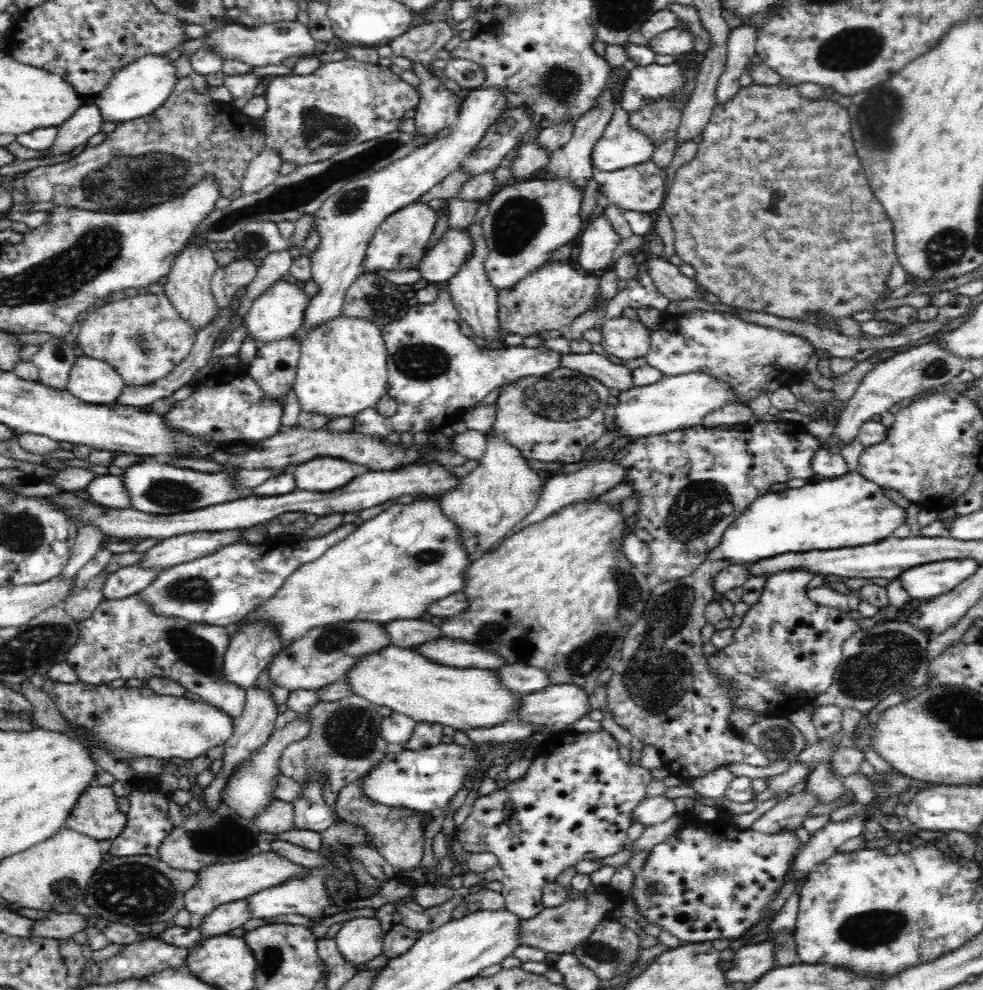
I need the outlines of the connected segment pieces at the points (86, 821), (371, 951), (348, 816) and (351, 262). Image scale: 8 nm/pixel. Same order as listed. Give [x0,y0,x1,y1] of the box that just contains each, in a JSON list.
[[65,784,128,841],[335,917,383,965],[335,779,434,872],[293,86,507,343]]

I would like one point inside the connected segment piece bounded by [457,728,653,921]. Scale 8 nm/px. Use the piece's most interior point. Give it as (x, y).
(575, 802)

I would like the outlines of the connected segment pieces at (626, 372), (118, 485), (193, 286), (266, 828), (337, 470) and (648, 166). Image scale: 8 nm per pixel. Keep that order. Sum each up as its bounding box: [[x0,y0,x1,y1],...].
[[560,352,633,391],[84,475,129,508],[164,246,218,334],[252,800,295,836],[294,457,367,492],[594,160,665,215]]

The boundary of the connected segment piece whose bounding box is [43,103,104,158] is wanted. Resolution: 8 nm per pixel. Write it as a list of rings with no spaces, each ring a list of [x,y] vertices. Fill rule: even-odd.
[[[94,103],[80,105],[78,110],[58,127],[55,141],[43,156],[50,158],[58,154],[69,154],[74,148],[86,145],[88,138],[101,132],[103,123],[100,109]]]

